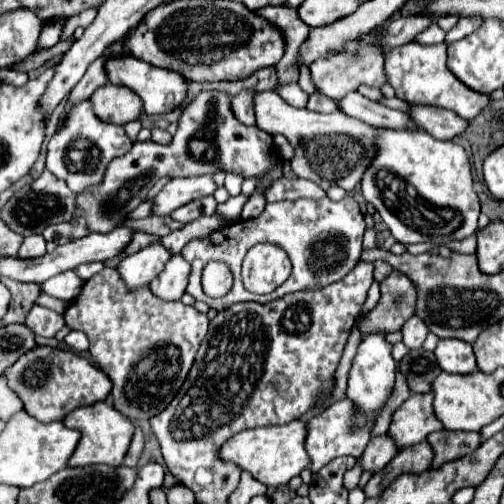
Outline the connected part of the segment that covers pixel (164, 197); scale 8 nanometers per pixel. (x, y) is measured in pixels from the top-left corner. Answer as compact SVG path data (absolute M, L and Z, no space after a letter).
M192 176L192 178L172 178L160 194L154 198L154 214L172 214L176 208L198 200L202 196L214 194L216 184L212 176Z

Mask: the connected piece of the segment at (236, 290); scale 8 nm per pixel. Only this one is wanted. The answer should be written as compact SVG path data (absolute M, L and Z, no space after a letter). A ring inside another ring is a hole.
M346 196L340 202L332 202L328 198L322 198L322 200L300 198L300 200L294 200L294 202L282 200L282 202L266 204L264 212L258 218L238 220L236 224L230 224L222 230L216 230L210 236L192 240L182 250L182 256L192 266L190 282L188 282L186 292L190 296L194 296L194 300L202 300L210 308L222 312L222 310L226 310L226 308L230 308L232 304L238 304L238 302L262 302L264 304L264 302L272 302L272 300L282 298L282 296L292 294L292 292L318 290L318 288L330 286L334 282L340 282L348 274L348 270L352 270L360 262L364 230L366 230L364 214L360 212L360 206L352 196ZM264 242L276 244L276 246L280 246L288 252L288 258L292 262L292 274L282 286L276 288L276 292L272 292L268 296L250 298L250 292L244 288L242 278L240 278L240 266L242 266L242 260L244 260L246 252L252 246L264 244ZM212 260L224 262L234 276L232 290L222 298L210 298L202 290L202 270Z

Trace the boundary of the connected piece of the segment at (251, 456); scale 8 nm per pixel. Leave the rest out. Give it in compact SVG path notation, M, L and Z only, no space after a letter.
M294 420L286 426L266 426L266 428L252 428L234 434L232 440L224 442L220 454L224 460L236 462L242 470L248 470L256 480L264 482L266 486L286 486L294 476L300 476L304 470L310 468L310 458L306 454L306 436L308 424L302 420Z

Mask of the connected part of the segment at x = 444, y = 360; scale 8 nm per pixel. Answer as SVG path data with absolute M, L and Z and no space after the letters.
M438 340L434 354L436 354L438 366L444 372L468 374L468 372L476 370L472 344L468 344L464 340Z

